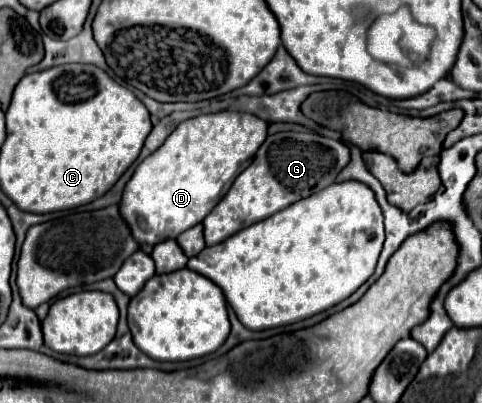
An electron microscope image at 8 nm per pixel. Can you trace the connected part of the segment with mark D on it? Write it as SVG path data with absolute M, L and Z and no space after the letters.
M221 111L213 115L199 115L179 123L179 127L165 139L165 143L137 165L135 173L131 175L131 179L123 189L119 209L121 217L129 223L133 231L133 239L137 239L139 245L143 243L155 245L167 239L175 239L177 235L181 235L181 231L187 231L189 227L201 223L229 191L235 177L249 167L265 137L267 137L267 123L251 113Z

